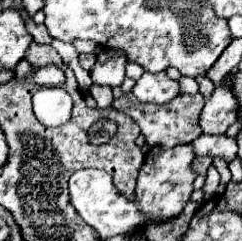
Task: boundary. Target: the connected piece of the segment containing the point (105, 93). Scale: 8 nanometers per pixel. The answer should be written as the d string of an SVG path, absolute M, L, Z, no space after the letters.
M92 85L90 89L90 95L96 99L96 105L98 107L102 107L102 109L106 109L106 107L112 107L112 101L114 101L114 97L112 97L112 89L110 87L102 87L102 85Z

